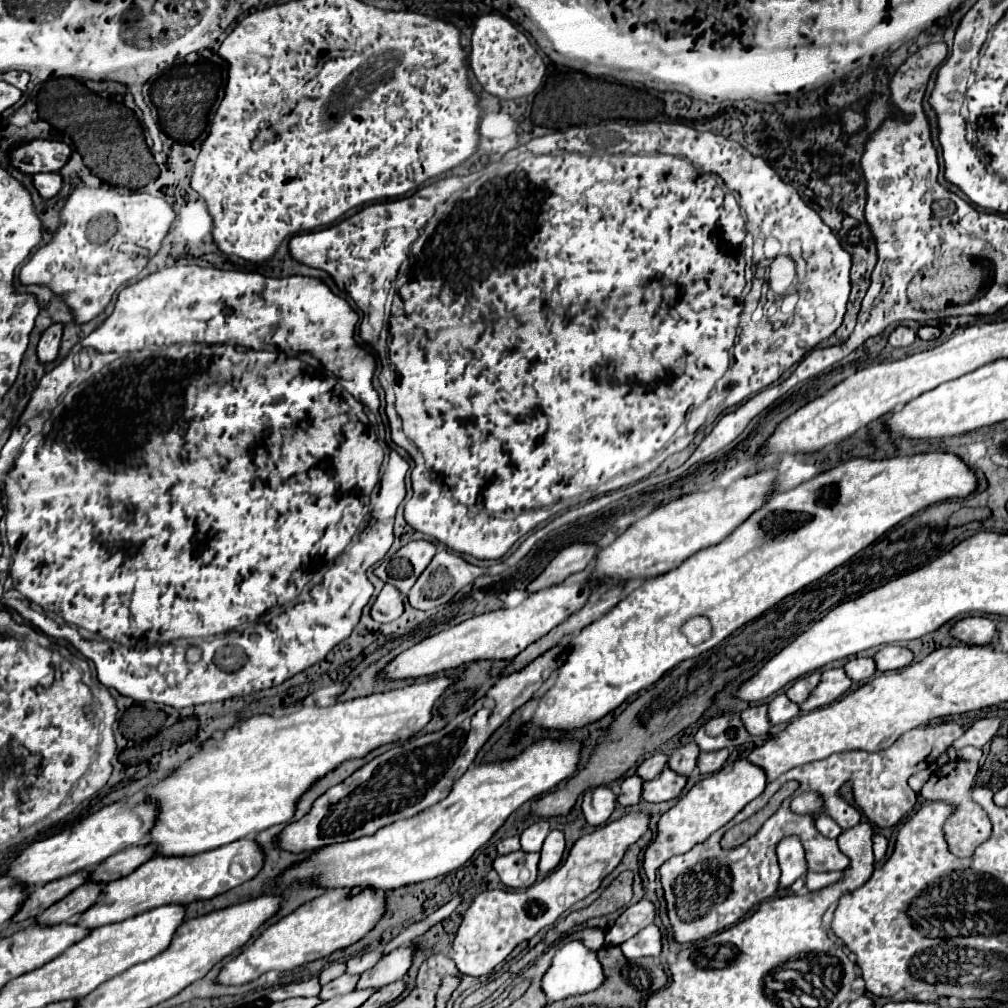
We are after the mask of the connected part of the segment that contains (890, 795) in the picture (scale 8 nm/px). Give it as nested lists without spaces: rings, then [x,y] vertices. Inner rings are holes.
[[[957,723],[917,727],[917,729],[903,733],[891,745],[891,749],[883,749],[877,753],[863,753],[863,751],[835,753],[833,757],[791,769],[789,773],[783,773],[779,779],[781,779],[781,785],[789,779],[797,779],[801,783],[799,789],[793,793],[793,797],[807,793],[807,791],[817,791],[823,799],[825,815],[831,817],[841,829],[849,829],[859,823],[859,809],[857,807],[865,807],[865,817],[869,821],[873,821],[873,825],[885,829],[885,827],[897,825],[903,819],[903,815],[915,807],[917,793],[907,783],[911,773],[915,773],[921,767],[927,767],[931,761],[935,761],[961,735],[963,735],[963,729],[957,727]],[[845,781],[851,781],[851,785],[853,785],[855,805],[849,805],[847,801],[843,801],[839,797],[839,789]]]

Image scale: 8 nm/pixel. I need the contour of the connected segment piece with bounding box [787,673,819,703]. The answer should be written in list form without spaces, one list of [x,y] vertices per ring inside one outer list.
[[[813,673],[813,675],[809,675],[809,677],[801,677],[801,679],[797,679],[797,681],[793,683],[793,687],[787,691],[787,697],[789,697],[791,701],[803,703],[803,701],[811,695],[811,691],[815,689],[815,685],[817,685],[817,677],[819,677],[819,673]]]

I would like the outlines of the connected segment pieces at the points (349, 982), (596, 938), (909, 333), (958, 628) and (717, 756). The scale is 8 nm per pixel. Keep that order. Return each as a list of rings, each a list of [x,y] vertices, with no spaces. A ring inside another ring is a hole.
[[[345,973],[345,975],[333,979],[331,983],[323,985],[319,997],[321,997],[321,999],[331,999],[333,995],[349,993],[349,991],[353,991],[353,989],[357,987],[357,981],[359,981],[359,975],[349,975],[349,973]]]
[[[581,929],[577,935],[571,935],[571,939],[583,941],[593,951],[597,951],[597,949],[603,947],[603,937],[605,937],[605,933],[599,931],[599,929]]]
[[[897,327],[889,335],[889,345],[893,347],[909,347],[915,341],[915,331],[911,327]]]
[[[975,615],[975,617],[957,621],[955,627],[951,629],[951,635],[967,645],[989,645],[997,639],[999,631],[993,619]]]
[[[719,749],[719,751],[711,751],[711,753],[701,753],[699,755],[699,761],[697,761],[697,767],[701,773],[715,773],[717,769],[721,769],[725,765],[729,757],[729,751],[727,749]]]

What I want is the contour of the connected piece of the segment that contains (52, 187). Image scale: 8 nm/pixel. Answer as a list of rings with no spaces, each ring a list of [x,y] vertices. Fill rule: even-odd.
[[[37,173],[33,175],[33,183],[43,199],[51,199],[61,191],[63,177],[59,173]]]

